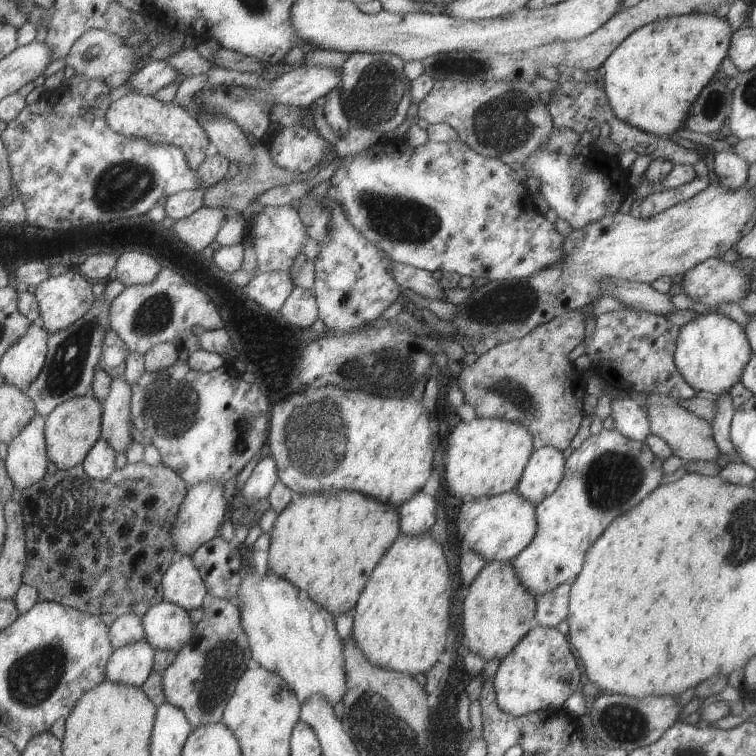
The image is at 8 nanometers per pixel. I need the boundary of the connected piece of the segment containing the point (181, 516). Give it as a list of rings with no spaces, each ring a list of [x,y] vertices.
[[[206,480],[196,486],[188,487],[186,498],[176,514],[176,524],[170,530],[172,544],[178,555],[191,555],[202,544],[216,537],[226,517],[226,512],[228,512],[228,500],[224,496],[223,483],[217,480]]]

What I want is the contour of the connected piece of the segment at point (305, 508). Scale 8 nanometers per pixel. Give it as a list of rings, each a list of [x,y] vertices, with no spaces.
[[[336,490],[320,494],[295,494],[294,500],[282,514],[278,514],[271,535],[267,554],[267,572],[288,580],[303,592],[310,600],[326,608],[335,617],[346,614],[356,606],[360,593],[364,590],[372,570],[378,566],[380,559],[388,548],[396,542],[401,533],[399,509],[390,504],[382,504],[370,496],[350,490]]]

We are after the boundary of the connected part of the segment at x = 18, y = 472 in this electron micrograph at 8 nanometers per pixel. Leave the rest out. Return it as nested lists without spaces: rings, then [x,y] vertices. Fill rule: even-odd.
[[[36,413],[34,420],[8,443],[5,465],[14,486],[24,492],[46,476],[48,454],[45,418]]]

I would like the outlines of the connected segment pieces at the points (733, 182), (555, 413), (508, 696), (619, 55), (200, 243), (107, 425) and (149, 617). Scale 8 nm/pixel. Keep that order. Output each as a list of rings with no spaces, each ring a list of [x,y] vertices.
[[[730,150],[715,154],[715,175],[714,179],[726,188],[740,188],[748,182],[749,164]]]
[[[576,309],[562,313],[550,322],[537,326],[518,340],[497,344],[476,359],[472,366],[466,366],[458,377],[458,387],[464,394],[464,402],[472,406],[478,418],[498,418],[506,422],[524,424],[532,434],[534,448],[554,447],[562,452],[576,436],[584,419],[584,400],[587,395],[584,375],[570,360],[570,352],[586,340],[586,313]]]
[[[534,624],[530,632],[502,658],[493,677],[500,710],[516,718],[539,710],[560,711],[564,702],[581,686],[582,672],[567,635],[557,627]]]
[[[715,12],[663,18],[632,32],[601,66],[606,96],[616,118],[656,137],[672,135],[684,128],[690,106],[714,78],[722,60],[728,57],[732,34],[730,24]]]
[[[200,207],[190,216],[174,222],[174,236],[183,244],[200,253],[212,244],[220,230],[220,224],[226,220],[226,212],[221,208]]]
[[[118,376],[112,379],[110,394],[107,394],[101,402],[103,408],[101,438],[107,440],[117,453],[126,452],[132,438],[129,427],[129,422],[132,422],[131,398],[131,384],[126,382],[125,377]]]
[[[165,600],[152,606],[142,618],[146,640],[152,648],[180,652],[194,636],[196,623],[189,611]]]

